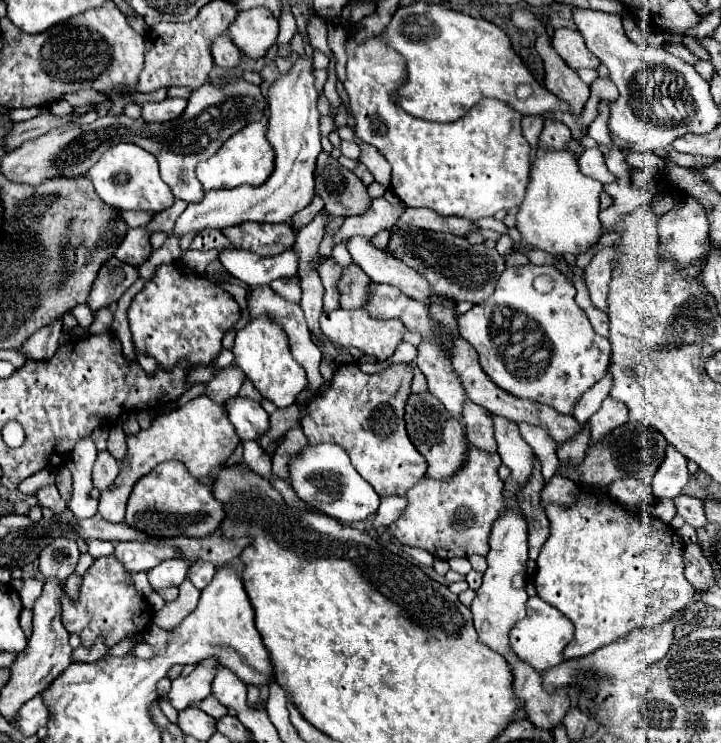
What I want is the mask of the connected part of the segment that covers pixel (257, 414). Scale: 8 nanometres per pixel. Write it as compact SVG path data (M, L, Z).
M230 398L228 402L228 418L236 428L240 440L258 440L270 430L270 420L266 410L248 398Z

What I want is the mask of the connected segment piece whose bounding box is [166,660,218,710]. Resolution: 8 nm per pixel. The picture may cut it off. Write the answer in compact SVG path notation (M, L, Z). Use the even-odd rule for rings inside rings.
M204 660L198 664L198 668L190 676L180 676L172 682L172 690L168 692L168 702L176 710L184 710L192 704L202 702L206 696L210 696L210 684L214 680L214 666L218 666L216 660Z

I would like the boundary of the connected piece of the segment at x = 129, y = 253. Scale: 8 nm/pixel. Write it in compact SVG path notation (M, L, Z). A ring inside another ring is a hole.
M140 226L140 228L130 228L122 244L115 250L114 256L126 264L138 266L142 264L148 256L152 254L152 244L150 244L150 232Z

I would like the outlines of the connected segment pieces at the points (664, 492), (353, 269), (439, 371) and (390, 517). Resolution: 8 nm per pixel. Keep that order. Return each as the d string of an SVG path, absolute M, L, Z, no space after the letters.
M668 446L664 462L658 468L658 472L654 474L654 484L652 484L654 498L662 500L665 498L673 499L674 496L678 496L682 492L682 488L686 486L686 482L688 482L684 470L688 472L686 458L682 454L678 456L678 450Z
M350 264L348 268L344 268L342 278L338 280L338 292L340 292L340 308L346 310L362 308L368 300L370 278L362 272L358 264Z
M424 340L418 348L418 358L416 366L422 370L422 374L428 380L428 392L434 394L446 410L462 420L462 404L466 400L466 394L450 366L450 360L446 358L448 350L442 350L446 346L440 346L440 340Z
M386 496L386 498L380 498L380 508L376 512L374 526L380 528L380 526L392 524L402 514L404 508L406 508L406 498L404 496Z

